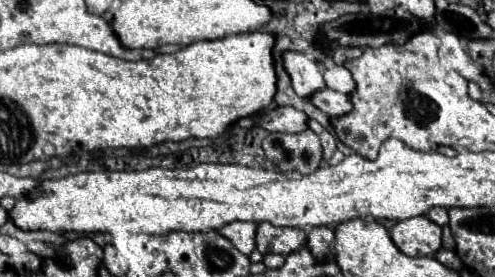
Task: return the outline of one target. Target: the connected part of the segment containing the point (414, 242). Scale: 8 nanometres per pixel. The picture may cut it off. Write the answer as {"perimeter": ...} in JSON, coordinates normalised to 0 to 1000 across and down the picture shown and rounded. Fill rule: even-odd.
{"perimeter":[[[863,783],[806,798],[786,841],[802,899],[826,928],[875,921],[895,884],[895,827]]]}

